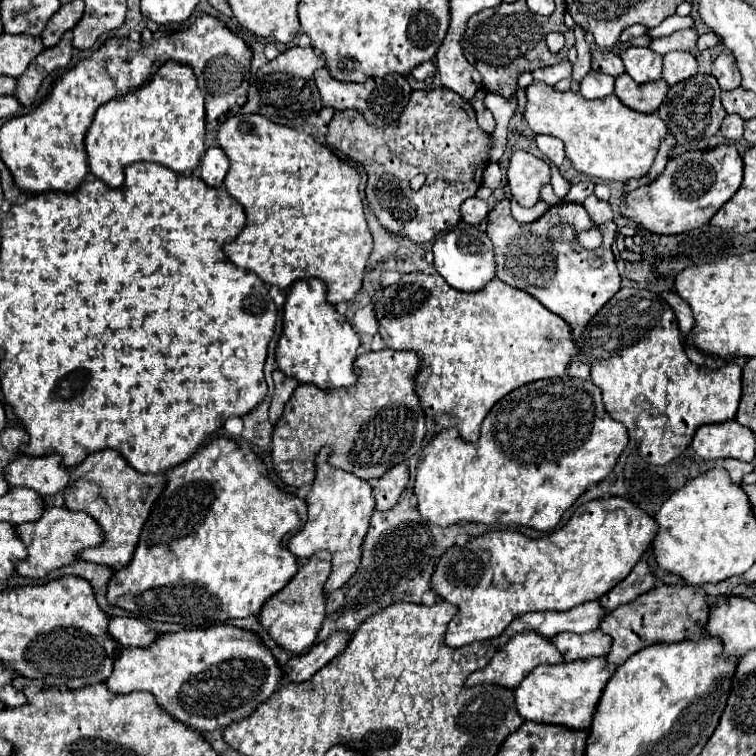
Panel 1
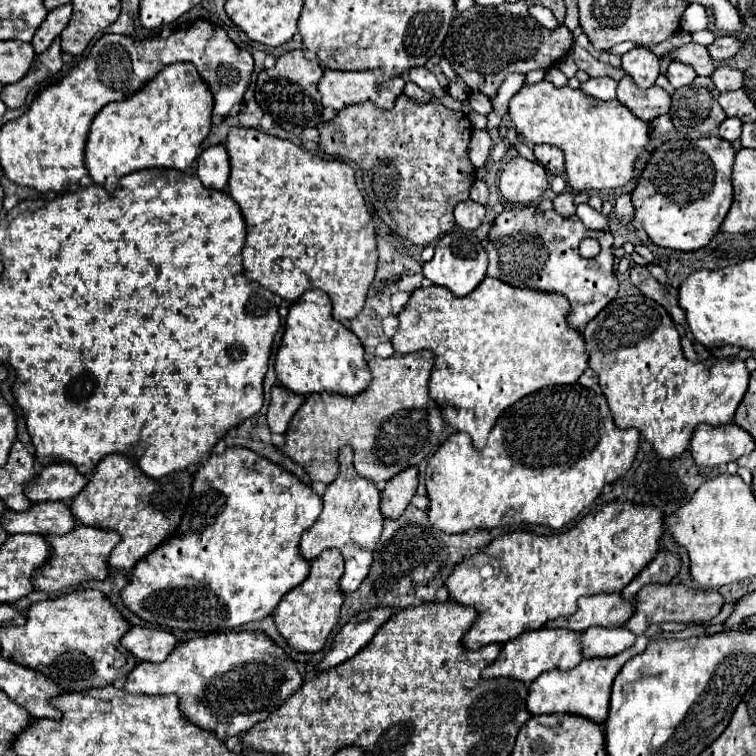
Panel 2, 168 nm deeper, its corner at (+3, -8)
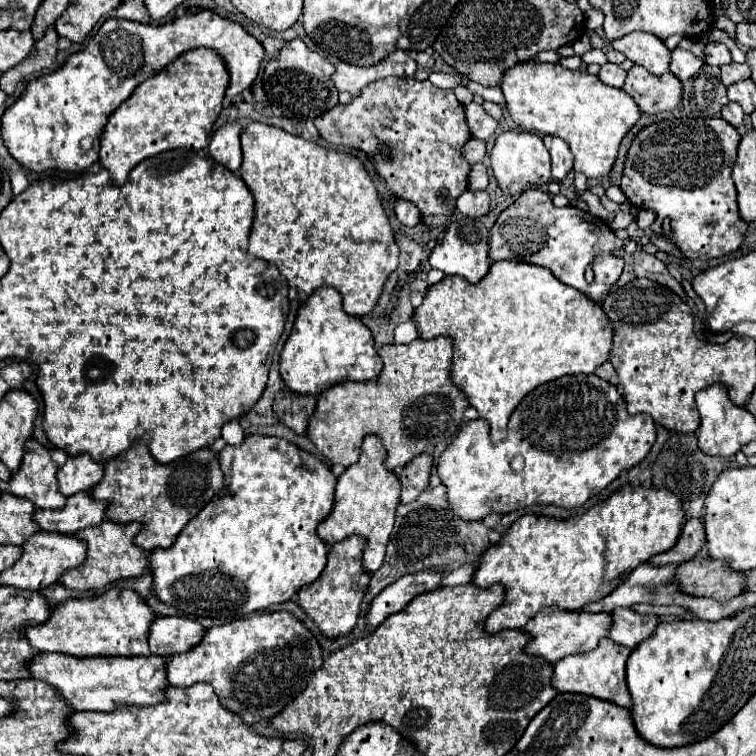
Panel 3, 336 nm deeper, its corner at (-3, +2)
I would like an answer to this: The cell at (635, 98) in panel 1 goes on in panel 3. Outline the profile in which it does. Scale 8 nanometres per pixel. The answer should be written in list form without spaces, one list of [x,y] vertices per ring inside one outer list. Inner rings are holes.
[[[633,65],[627,73],[623,91],[639,105],[643,113],[669,111],[681,103],[681,81],[671,71],[651,75],[641,65]]]

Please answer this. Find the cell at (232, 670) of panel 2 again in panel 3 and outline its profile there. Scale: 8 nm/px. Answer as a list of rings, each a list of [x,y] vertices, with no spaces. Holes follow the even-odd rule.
[[[273,611],[273,613],[254,612],[239,619],[232,619],[221,625],[207,629],[203,641],[189,649],[187,653],[173,655],[167,661],[169,683],[175,687],[191,687],[195,683],[209,683],[221,703],[239,715],[247,725],[253,725],[261,719],[273,719],[283,711],[285,699],[301,693],[307,687],[309,677],[323,665],[323,649],[317,643],[317,637],[291,613]]]

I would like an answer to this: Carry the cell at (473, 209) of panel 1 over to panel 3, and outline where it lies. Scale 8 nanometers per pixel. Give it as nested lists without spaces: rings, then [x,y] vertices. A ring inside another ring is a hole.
[[[465,191],[457,197],[457,209],[467,217],[483,217],[489,211],[489,195],[485,191]]]

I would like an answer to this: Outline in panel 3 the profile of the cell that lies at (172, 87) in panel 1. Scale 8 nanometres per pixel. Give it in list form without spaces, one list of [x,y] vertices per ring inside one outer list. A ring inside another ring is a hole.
[[[199,47],[183,53],[161,69],[161,73],[145,79],[133,95],[109,115],[107,127],[101,135],[99,163],[113,179],[123,183],[129,171],[147,157],[169,149],[205,149],[223,109],[227,83],[229,71],[225,71],[225,61],[221,61],[217,51]]]

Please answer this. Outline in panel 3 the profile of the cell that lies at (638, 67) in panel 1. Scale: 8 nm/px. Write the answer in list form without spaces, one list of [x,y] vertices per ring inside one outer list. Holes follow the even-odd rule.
[[[629,33],[611,43],[615,51],[621,51],[633,63],[645,67],[653,75],[663,75],[669,71],[671,51],[665,43],[651,33]]]

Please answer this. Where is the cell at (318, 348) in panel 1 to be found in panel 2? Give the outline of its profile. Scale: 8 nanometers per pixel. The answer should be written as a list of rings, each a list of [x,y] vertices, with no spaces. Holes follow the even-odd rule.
[[[313,291],[313,301],[299,299],[289,307],[285,335],[277,349],[275,373],[283,387],[299,395],[331,393],[353,397],[371,381],[365,351],[359,337],[331,315],[331,299],[323,291]]]

